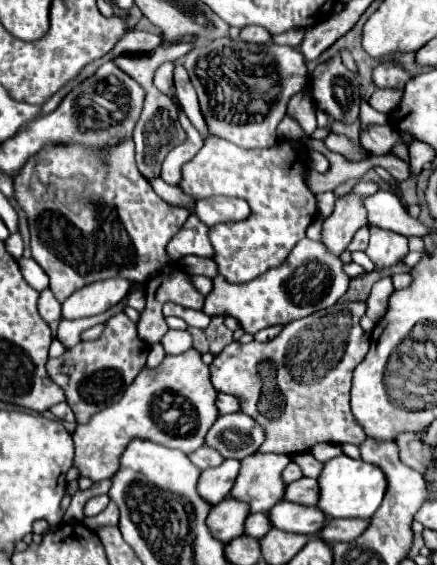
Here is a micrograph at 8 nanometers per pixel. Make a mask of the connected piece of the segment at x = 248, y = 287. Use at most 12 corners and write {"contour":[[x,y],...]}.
{"contour":[[304,238],[256,280],[218,274],[202,310],[246,332],[330,308],[350,278]]}

